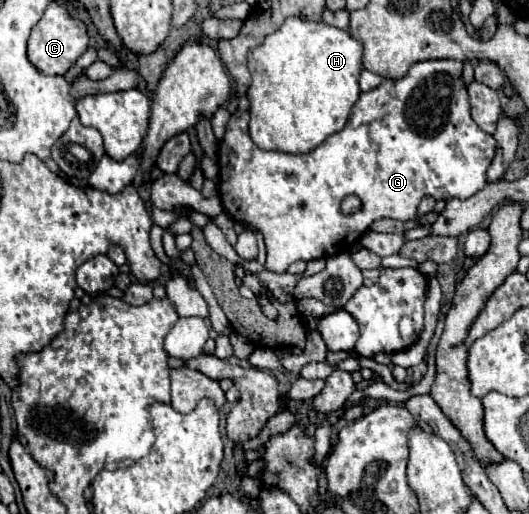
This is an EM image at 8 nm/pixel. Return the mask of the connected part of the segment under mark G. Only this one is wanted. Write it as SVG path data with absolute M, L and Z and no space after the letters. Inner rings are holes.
M452 59L418 61L402 79L384 79L376 89L360 93L344 129L308 153L292 155L256 147L248 133L248 119L248 111L236 111L228 121L226 137L218 149L218 195L224 211L232 219L248 223L264 235L268 251L266 269L274 273L284 273L288 265L298 259L310 261L348 253L378 219L416 219L416 207L424 195L444 201L452 197L468 199L486 185L486 171L496 151L494 137L482 131L470 117L468 91L462 81L462 61ZM346 195L358 195L362 199L358 213L340 213L340 201Z

